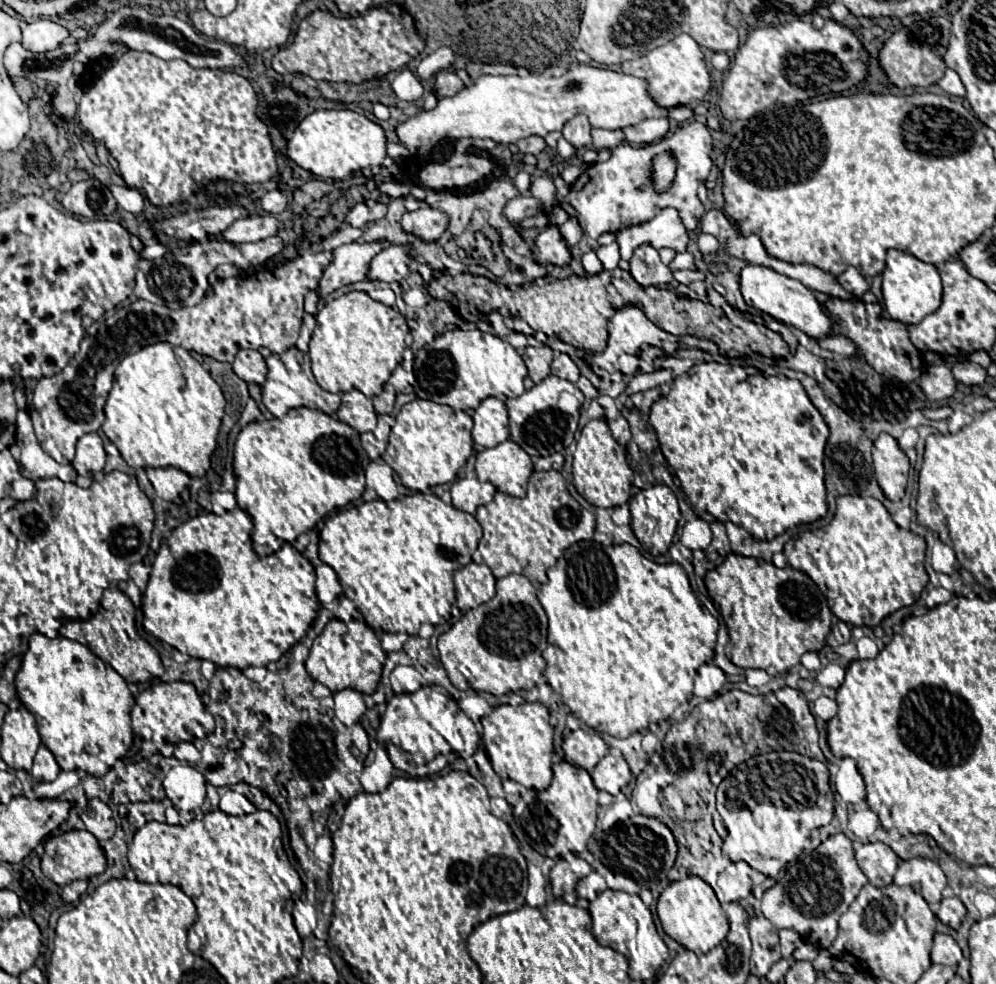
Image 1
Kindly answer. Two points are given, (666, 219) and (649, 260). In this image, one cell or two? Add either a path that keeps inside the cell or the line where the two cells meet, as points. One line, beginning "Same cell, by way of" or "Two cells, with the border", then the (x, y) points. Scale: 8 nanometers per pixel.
Two cells, with the border (629, 261), (631, 259), (631, 256), (633, 255), (633, 252), (641, 244), (651, 243), (653, 245), (653, 248), (656, 248), (658, 251)

